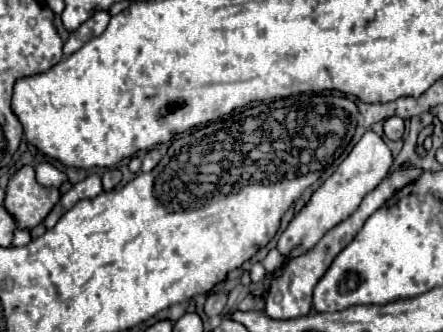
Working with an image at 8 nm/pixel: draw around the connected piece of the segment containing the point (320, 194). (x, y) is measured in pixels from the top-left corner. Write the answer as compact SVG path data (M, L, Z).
M373 130L365 132L351 154L339 164L339 168L315 190L309 204L289 222L287 230L279 236L277 250L285 256L299 256L301 252L313 248L333 226L337 226L341 220L345 220L345 216L351 216L359 208L365 194L369 194L389 174L391 164L393 156L383 138Z

